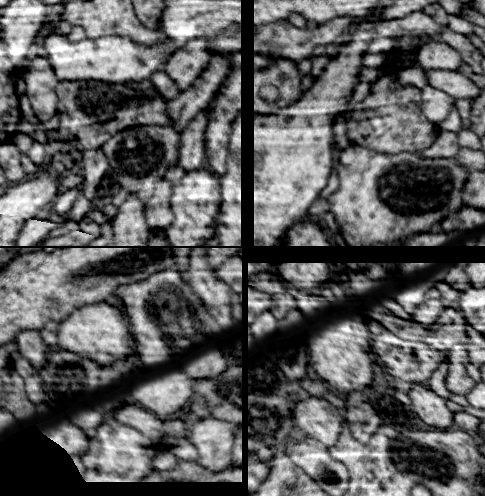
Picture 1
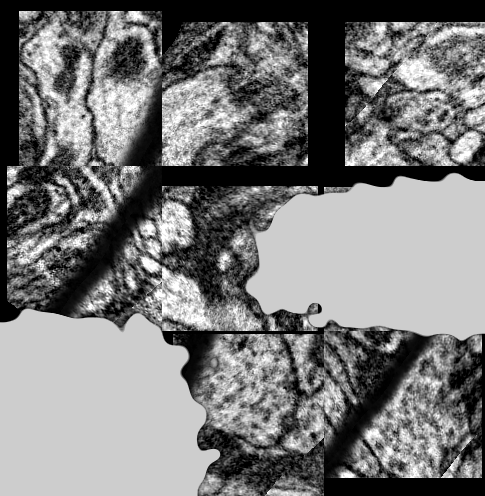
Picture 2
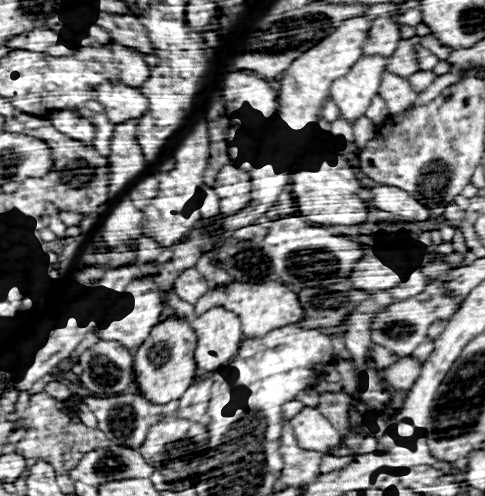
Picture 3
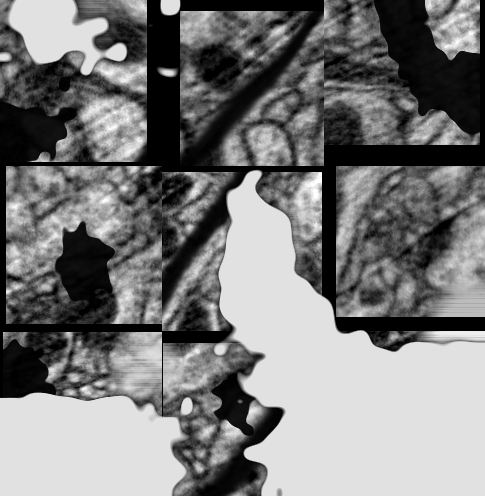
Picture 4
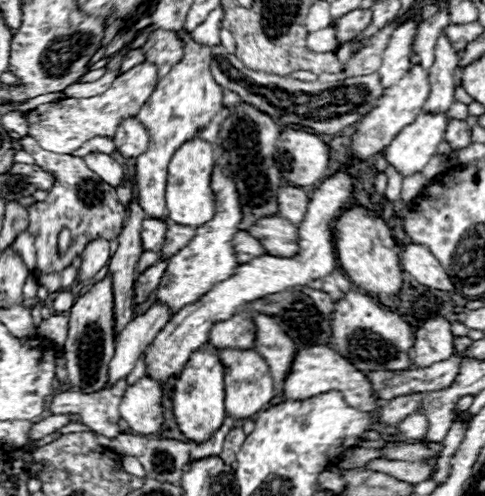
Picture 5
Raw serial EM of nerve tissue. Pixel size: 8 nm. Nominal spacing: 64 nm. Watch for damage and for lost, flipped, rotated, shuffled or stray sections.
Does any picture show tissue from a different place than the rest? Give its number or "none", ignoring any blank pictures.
2

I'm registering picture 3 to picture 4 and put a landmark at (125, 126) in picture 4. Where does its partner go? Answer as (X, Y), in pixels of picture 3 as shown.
(317, 191)

